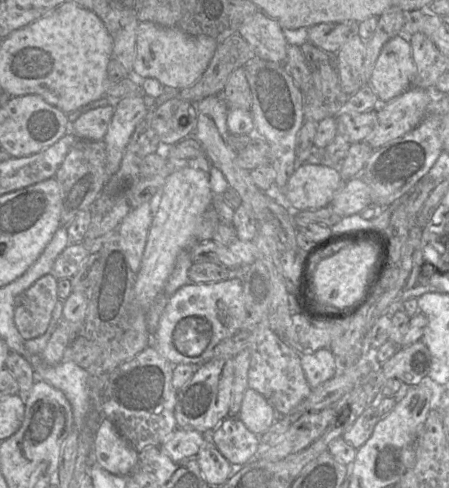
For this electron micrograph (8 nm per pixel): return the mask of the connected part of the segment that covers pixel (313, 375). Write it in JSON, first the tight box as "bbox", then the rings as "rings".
{"bbox":[300,348,335,389],"rings":[[[328,348],[303,353],[300,361],[306,380],[312,389],[335,376],[335,357]]]}

